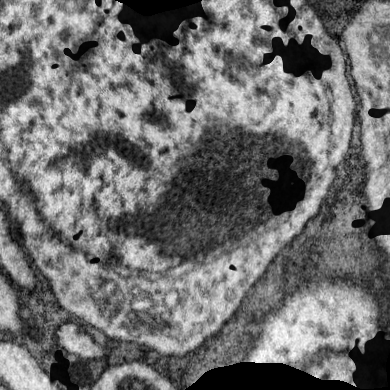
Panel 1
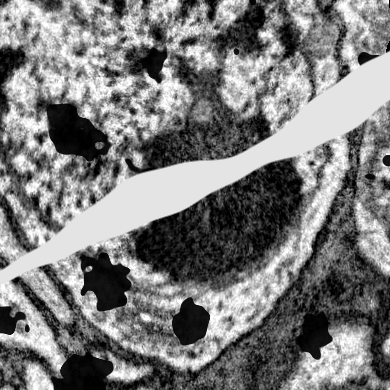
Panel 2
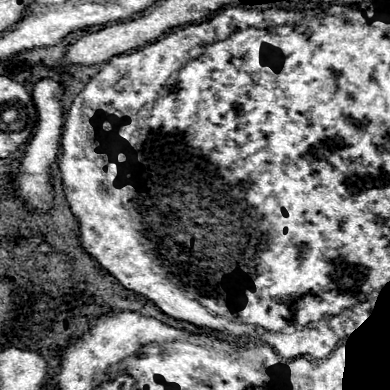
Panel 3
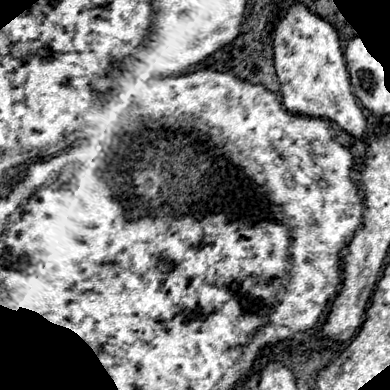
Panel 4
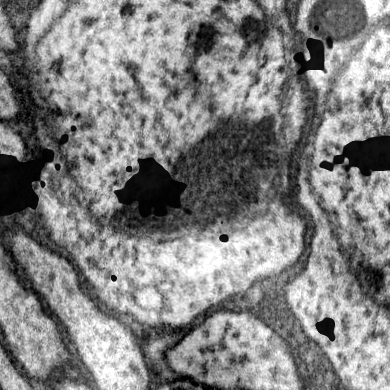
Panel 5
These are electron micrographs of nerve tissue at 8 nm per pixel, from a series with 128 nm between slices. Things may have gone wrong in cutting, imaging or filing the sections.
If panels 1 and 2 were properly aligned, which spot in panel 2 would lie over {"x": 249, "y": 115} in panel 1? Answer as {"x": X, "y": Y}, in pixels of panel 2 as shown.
{"x": 233, "y": 102}

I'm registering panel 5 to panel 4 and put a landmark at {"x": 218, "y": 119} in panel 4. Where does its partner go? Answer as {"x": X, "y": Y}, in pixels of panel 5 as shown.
{"x": 243, "y": 247}

